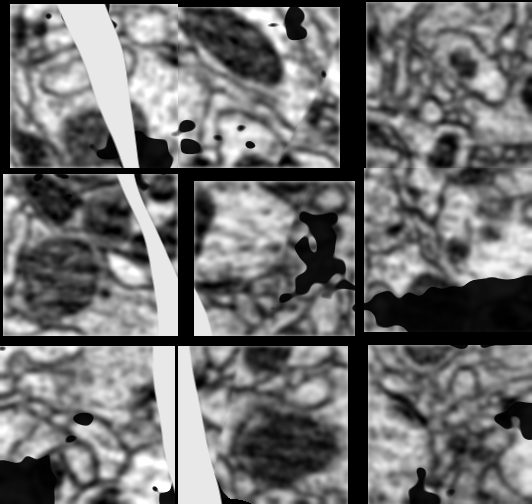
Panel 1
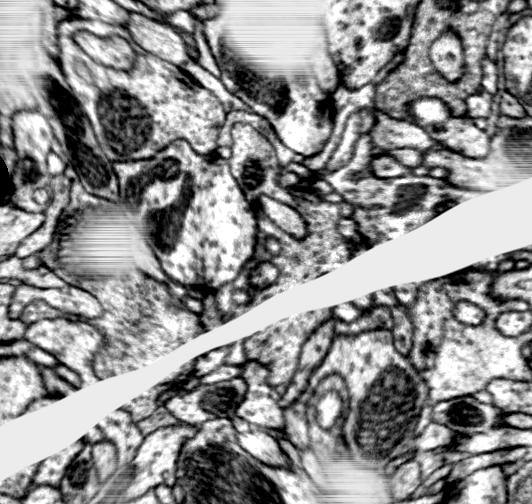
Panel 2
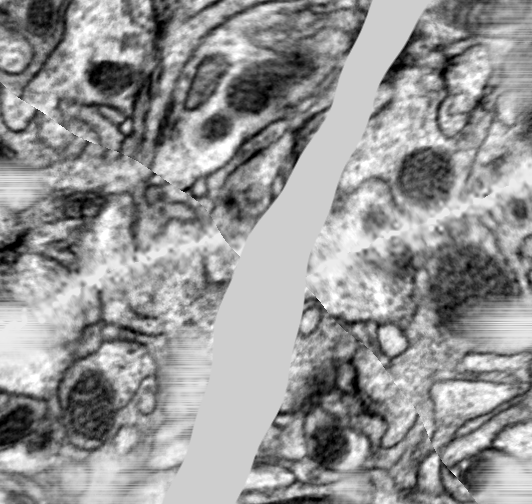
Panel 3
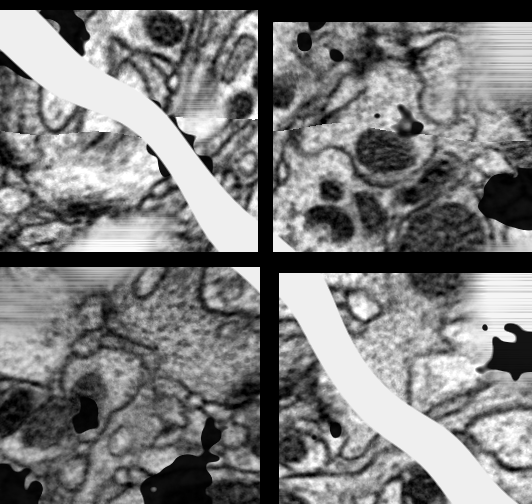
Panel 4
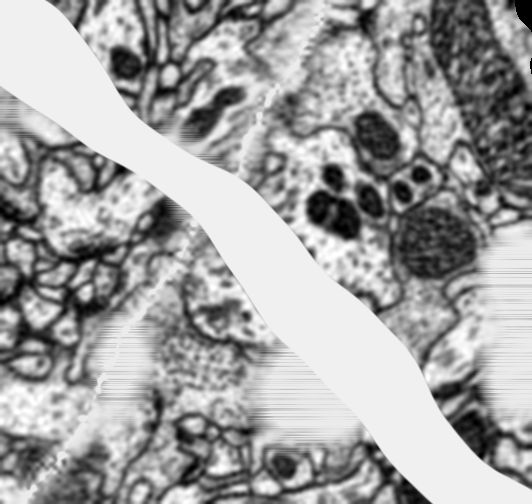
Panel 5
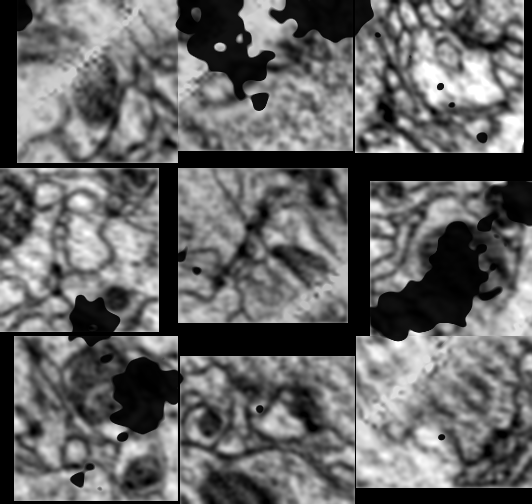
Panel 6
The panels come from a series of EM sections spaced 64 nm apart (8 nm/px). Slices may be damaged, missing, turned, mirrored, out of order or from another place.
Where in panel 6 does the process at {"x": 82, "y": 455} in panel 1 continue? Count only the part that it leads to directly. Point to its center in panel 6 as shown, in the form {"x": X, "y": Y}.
{"x": 135, "y": 118}

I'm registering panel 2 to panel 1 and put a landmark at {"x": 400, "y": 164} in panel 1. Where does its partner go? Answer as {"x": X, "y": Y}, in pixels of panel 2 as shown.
{"x": 340, "y": 215}

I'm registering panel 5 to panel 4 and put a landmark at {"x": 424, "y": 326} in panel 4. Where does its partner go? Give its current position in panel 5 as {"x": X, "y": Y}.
{"x": 431, "y": 306}

